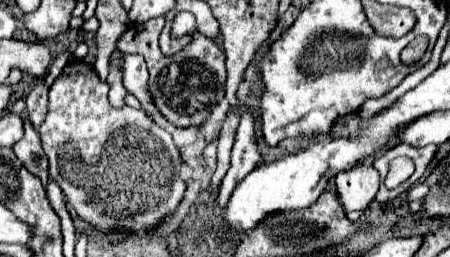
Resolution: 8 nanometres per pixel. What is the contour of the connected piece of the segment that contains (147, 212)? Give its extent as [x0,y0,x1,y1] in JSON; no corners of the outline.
[40,60,186,234]

